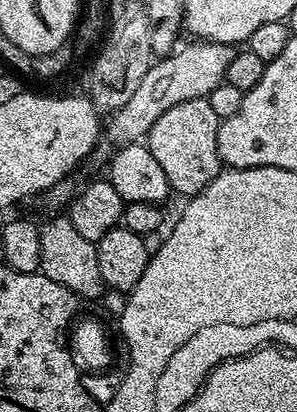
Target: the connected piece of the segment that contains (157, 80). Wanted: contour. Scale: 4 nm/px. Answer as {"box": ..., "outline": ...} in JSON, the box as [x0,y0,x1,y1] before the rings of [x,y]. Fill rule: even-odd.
{"box":[97,41,233,157],"outline":[[[191,41],[188,47],[181,47],[156,58],[149,73],[141,77],[137,93],[133,93],[133,97],[129,97],[129,101],[125,101],[125,105],[121,105],[121,109],[110,116],[111,121],[105,125],[105,141],[100,142],[97,147],[98,154],[107,157],[112,154],[113,149],[124,143],[146,140],[157,117],[161,117],[165,109],[173,109],[173,105],[181,105],[181,101],[206,99],[213,93],[213,89],[217,89],[217,85],[224,83],[233,54],[228,44]]]}

